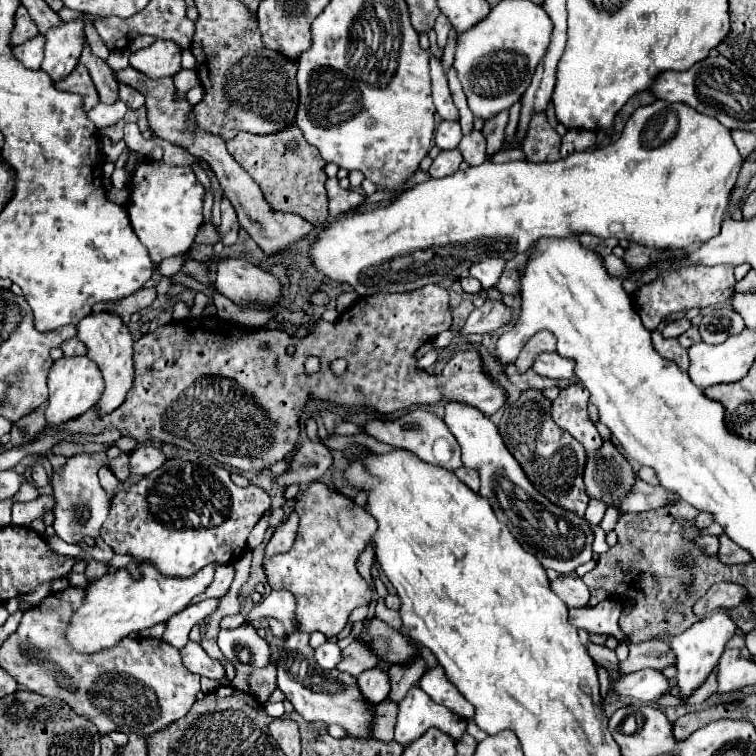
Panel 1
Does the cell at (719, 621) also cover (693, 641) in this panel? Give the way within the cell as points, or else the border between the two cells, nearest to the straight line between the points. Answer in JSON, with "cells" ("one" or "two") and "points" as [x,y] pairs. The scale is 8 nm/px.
{"cells":"one","points":[[706,632]]}

